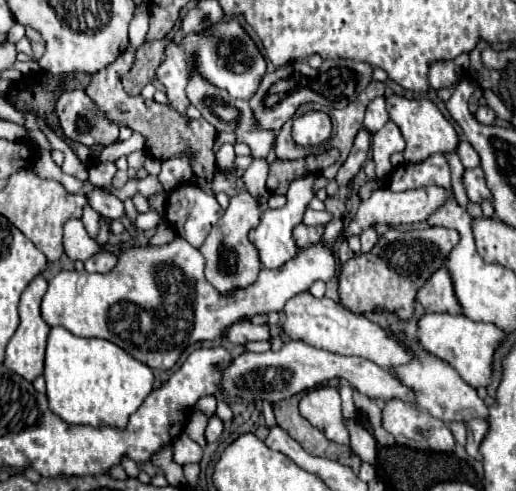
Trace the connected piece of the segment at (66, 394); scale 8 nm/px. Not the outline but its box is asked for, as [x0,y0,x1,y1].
[45,327,153,429]

